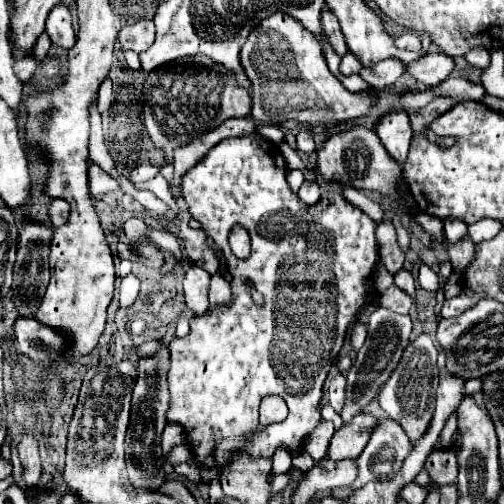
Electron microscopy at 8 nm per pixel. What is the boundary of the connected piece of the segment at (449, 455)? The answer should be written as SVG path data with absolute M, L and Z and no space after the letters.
M434 450L426 460L426 470L430 474L430 480L436 486L456 484L458 468L460 468L460 464L458 464L458 456L454 452Z

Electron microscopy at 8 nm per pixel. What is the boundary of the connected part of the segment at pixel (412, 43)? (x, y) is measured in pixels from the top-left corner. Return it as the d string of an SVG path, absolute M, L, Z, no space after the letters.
M404 32L404 34L396 40L396 46L400 49L418 52L422 49L422 42L421 39L418 38L416 32Z

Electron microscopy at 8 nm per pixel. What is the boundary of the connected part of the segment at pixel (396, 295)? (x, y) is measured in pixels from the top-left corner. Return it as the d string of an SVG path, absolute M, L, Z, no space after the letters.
M390 286L384 294L382 294L382 306L392 310L392 312L398 312L398 314L408 314L410 308L414 306L414 300L408 292L400 290L398 286Z

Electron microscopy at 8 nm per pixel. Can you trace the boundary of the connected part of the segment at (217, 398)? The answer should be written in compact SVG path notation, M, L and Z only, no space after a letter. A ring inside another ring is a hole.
M258 132L250 134L250 136L242 136L242 138L226 138L222 140L220 144L216 144L204 158L198 166L194 166L192 170L188 170L182 178L182 196L188 204L188 210L190 210L190 216L194 220L200 222L200 230L210 236L214 240L214 244L218 244L224 252L224 260L230 268L230 274L232 274L232 298L230 302L226 304L220 304L220 306L210 306L206 314L202 316L194 316L192 322L190 322L190 332L182 338L174 338L172 344L170 344L170 372L168 372L168 384L170 384L170 408L168 408L168 422L174 422L178 426L182 426L184 430L184 436L186 436L186 442L188 446L196 448L198 440L210 440L214 438L216 440L216 448L222 448L226 454L234 456L238 452L246 452L250 458L258 460L258 458L272 458L274 452L278 448L286 448L288 452L298 452L302 450L302 444L306 440L306 436L322 422L322 416L320 416L320 400L322 400L322 386L324 386L324 380L328 378L328 372L334 364L334 358L338 358L342 346L344 346L344 338L346 338L346 330L350 326L352 320L358 320L358 316L362 314L362 310L368 306L368 304L376 304L380 294L378 290L374 288L374 282L370 280L370 276L374 274L376 270L376 264L380 260L380 252L378 252L378 240L376 240L376 228L378 224L366 216L358 206L350 204L342 194L332 194L332 196L322 196L316 204L308 206L304 204L298 194L294 194L286 182L286 162L284 162L284 156L280 154L280 150L276 150L276 146L266 140L264 136L260 136ZM234 224L242 224L248 232L250 232L250 238L252 238L252 252L250 252L250 258L248 260L238 260L230 246L228 246L228 232ZM244 278L252 278L254 282L254 288L260 290L260 294L264 296L264 302L262 304L256 304L250 296L246 296L246 286L244 286ZM264 396L280 396L284 398L286 406L288 406L288 416L286 420L282 422L276 422L276 424L268 424L264 428L260 428L260 420L258 420L258 406L260 406L260 400Z

